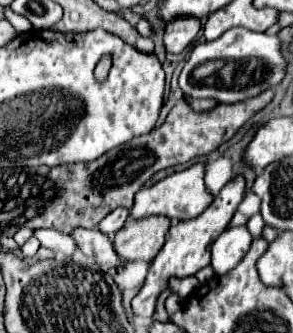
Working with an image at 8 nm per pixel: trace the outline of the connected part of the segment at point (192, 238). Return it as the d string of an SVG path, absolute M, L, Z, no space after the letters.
M237 177L233 181L229 181L219 195L213 199L213 203L195 219L187 219L187 221L175 221L169 227L167 233L167 241L163 245L163 249L157 253L157 257L151 261L149 273L145 277L145 283L141 287L141 291L133 297L131 305L135 309L135 313L143 315L143 317L153 317L155 307L157 307L157 299L159 295L169 289L169 281L175 279L183 279L189 275L195 275L199 269L207 267L211 261L211 245L213 241L227 229L227 223L231 221L233 213L237 211L237 205L243 199L243 189L245 189L245 181L243 177Z

